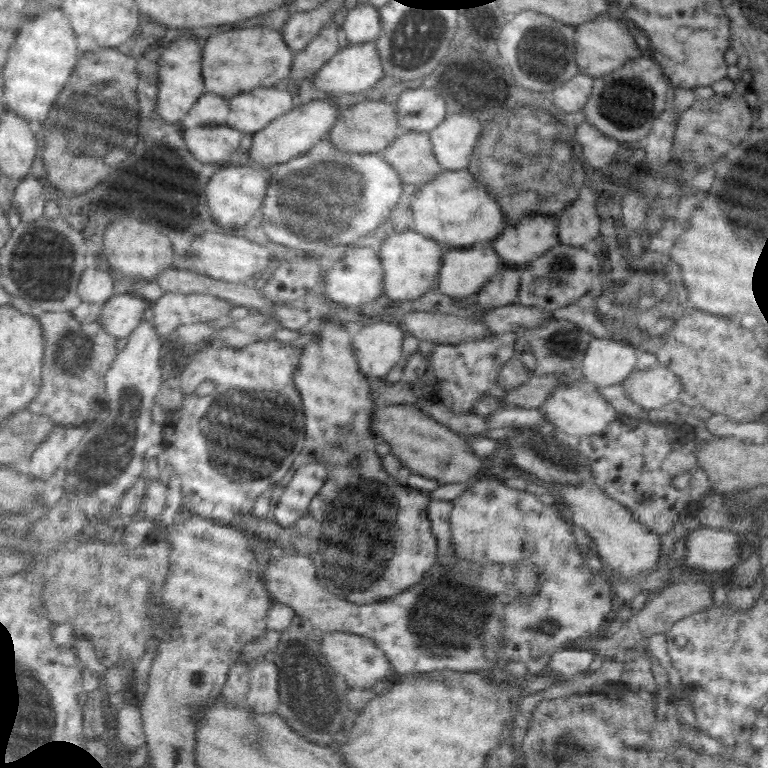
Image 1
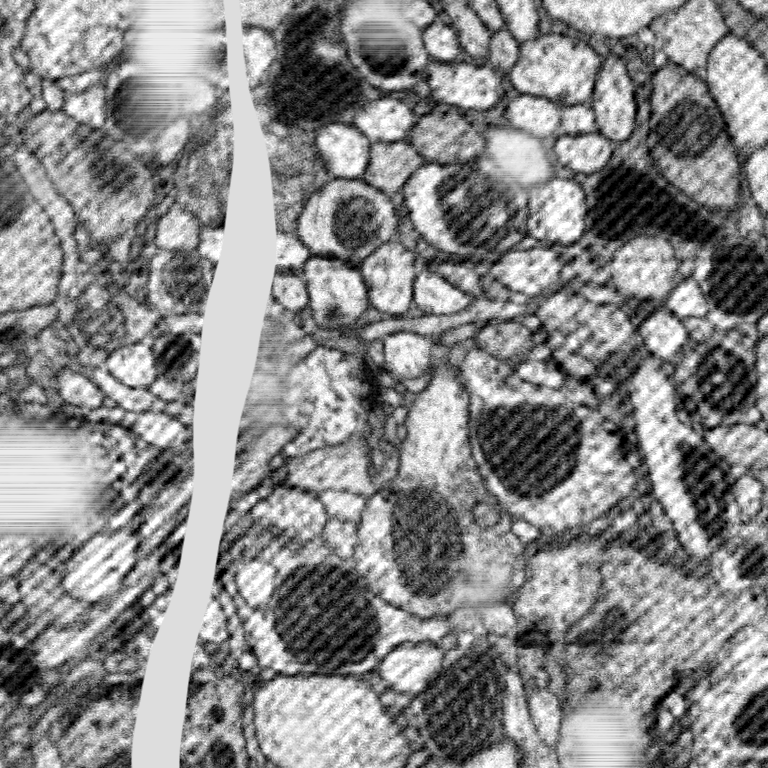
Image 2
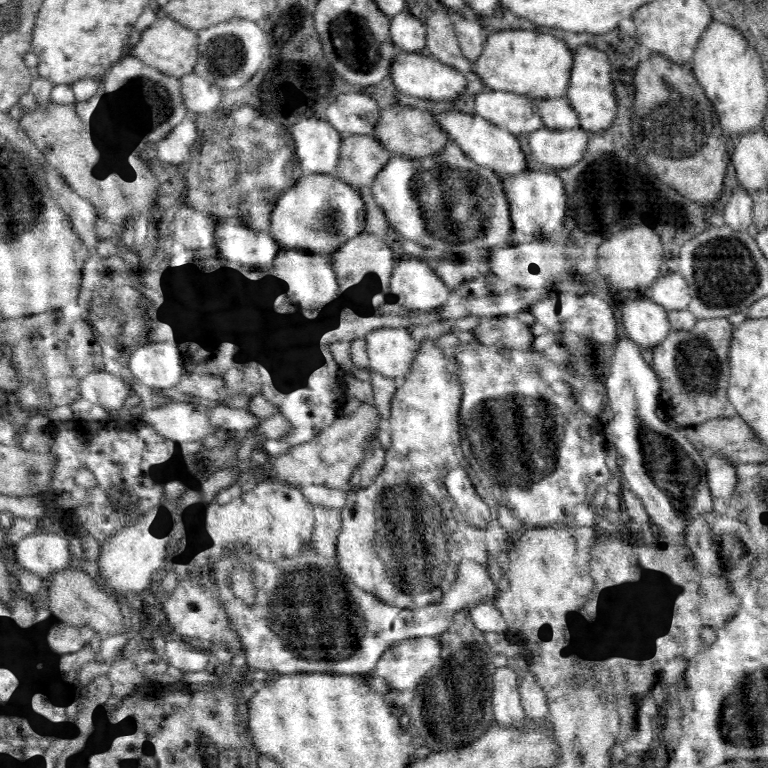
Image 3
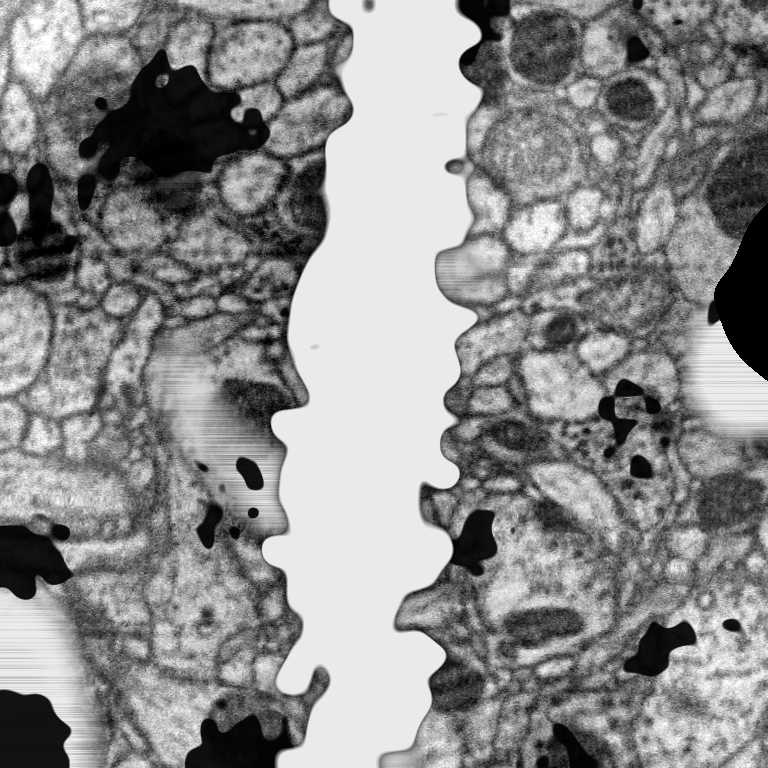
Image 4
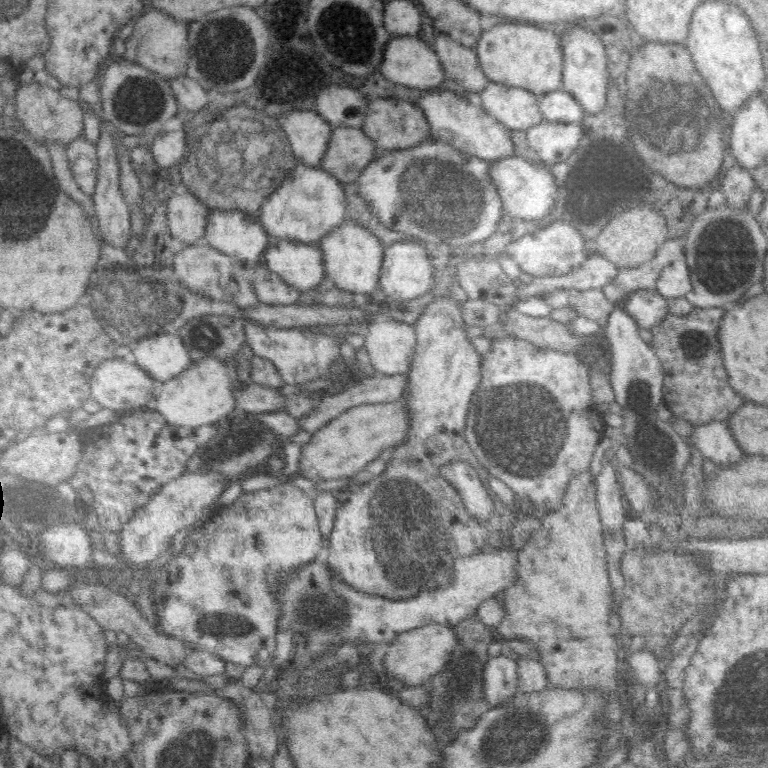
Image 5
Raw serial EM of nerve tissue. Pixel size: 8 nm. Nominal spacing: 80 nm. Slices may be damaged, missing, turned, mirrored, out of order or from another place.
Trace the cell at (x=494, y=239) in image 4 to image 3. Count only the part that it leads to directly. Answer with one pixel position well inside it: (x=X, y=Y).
(x=309, y=280)

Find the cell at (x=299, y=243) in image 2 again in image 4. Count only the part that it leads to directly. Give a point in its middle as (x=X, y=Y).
(x=533, y=229)

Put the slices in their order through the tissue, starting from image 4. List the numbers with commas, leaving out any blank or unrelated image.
4, 5, 1, 3, 2

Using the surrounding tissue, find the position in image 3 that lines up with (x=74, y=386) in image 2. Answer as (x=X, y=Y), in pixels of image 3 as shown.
(x=91, y=387)

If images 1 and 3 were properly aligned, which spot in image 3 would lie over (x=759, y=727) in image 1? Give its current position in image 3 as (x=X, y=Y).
(x=8, y=727)

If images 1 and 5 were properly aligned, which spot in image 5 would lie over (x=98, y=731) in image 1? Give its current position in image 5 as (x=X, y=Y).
(x=669, y=731)

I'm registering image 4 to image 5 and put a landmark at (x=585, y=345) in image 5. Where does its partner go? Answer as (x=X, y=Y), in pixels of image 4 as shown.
(x=182, y=345)

